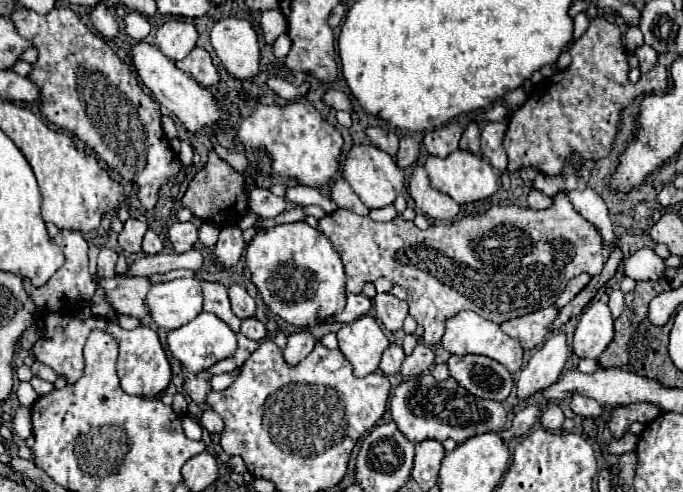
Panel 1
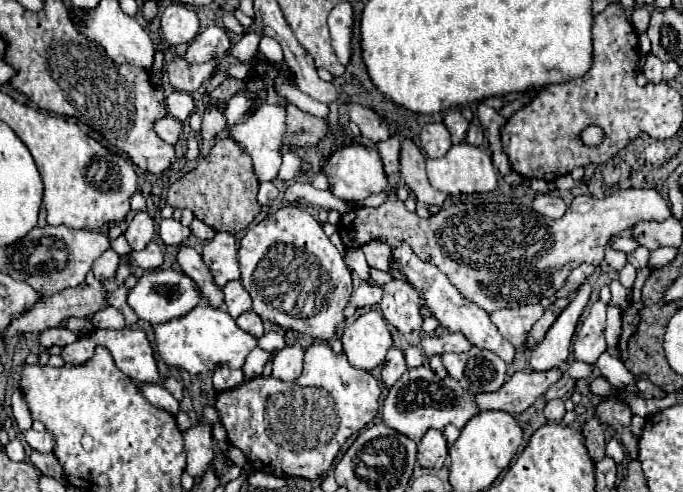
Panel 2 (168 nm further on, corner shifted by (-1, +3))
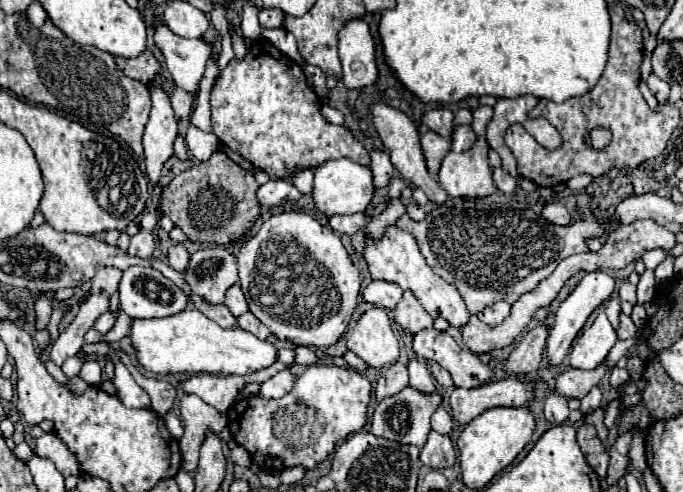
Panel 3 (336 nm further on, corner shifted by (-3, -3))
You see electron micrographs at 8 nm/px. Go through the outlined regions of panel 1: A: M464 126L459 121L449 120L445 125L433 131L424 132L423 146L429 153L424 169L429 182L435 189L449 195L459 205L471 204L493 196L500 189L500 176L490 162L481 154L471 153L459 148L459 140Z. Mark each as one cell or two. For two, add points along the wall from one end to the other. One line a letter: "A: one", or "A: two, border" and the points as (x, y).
A: two, border (459, 149), (457, 148), (443, 157), (429, 155)

